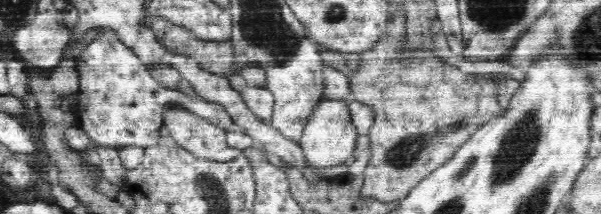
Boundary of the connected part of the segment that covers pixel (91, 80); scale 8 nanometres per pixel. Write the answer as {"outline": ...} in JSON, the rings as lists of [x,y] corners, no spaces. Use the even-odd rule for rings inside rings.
{"outline":[[[105,27],[105,32],[93,36],[93,40],[85,40],[85,48],[77,52],[76,71],[79,74],[79,90],[77,92],[77,104],[71,109],[71,121],[73,126],[82,130],[91,140],[93,145],[107,146],[111,148],[122,147],[146,147],[156,143],[160,137],[159,129],[163,126],[165,106],[167,104],[181,104],[182,107],[205,117],[211,124],[218,126],[226,132],[245,133],[246,129],[235,123],[227,109],[218,102],[206,99],[188,98],[177,89],[167,87],[165,83],[153,78],[146,69],[141,56],[134,52],[133,48],[117,38],[115,32]]]}

